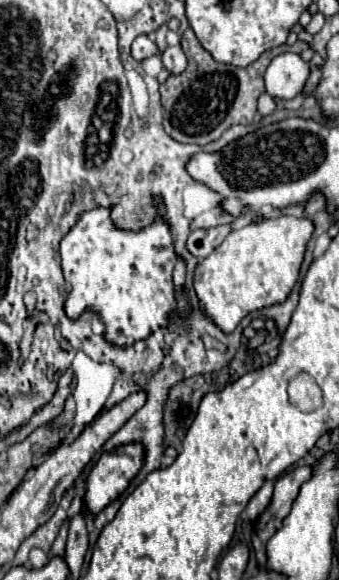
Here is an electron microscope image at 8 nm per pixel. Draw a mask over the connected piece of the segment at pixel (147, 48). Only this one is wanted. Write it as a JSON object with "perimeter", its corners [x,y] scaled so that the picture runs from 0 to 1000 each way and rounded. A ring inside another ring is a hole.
{"perimeter":[[[410,60],[386,78],[386,95],[404,105],[422,105],[422,102],[434,102],[445,95],[463,95],[463,91],[469,91],[469,84],[463,84],[457,71],[445,71],[434,60]]]}

